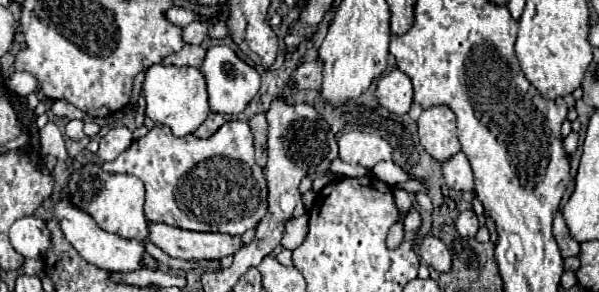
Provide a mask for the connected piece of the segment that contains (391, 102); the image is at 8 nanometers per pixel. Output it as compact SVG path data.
M393 70L379 80L377 100L383 108L395 114L407 114L413 102L413 86L409 76L401 70Z

